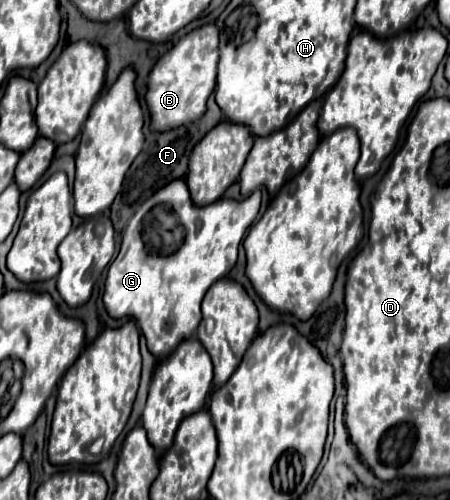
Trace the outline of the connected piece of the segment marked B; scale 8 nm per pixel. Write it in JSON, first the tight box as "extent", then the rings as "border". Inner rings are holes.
{"extent":[146,24,218,132],"border":[[[206,24],[186,34],[170,52],[166,52],[148,76],[146,104],[150,112],[150,128],[154,132],[168,132],[190,122],[196,122],[206,112],[206,100],[216,86],[218,66],[218,28]]]}

